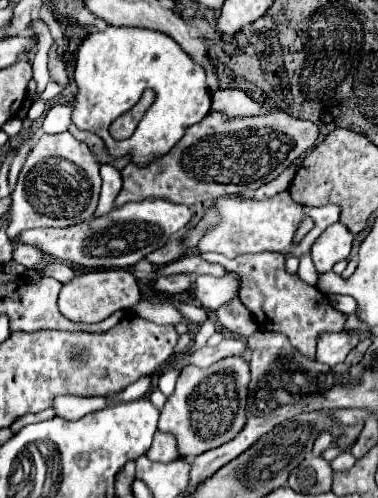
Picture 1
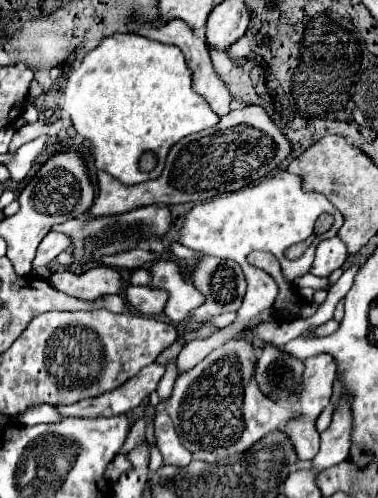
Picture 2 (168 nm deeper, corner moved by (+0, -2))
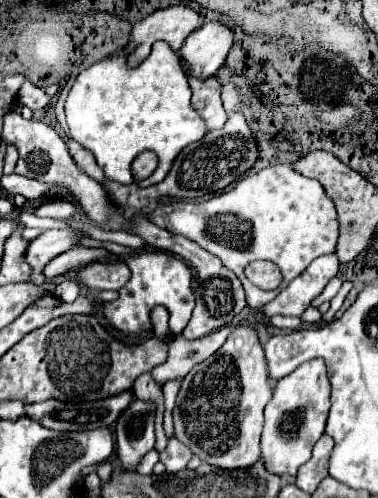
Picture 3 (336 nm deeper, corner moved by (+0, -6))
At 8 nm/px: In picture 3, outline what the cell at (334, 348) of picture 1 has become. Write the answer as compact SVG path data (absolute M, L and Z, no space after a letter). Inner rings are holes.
M309 360L281 378L273 390L273 398L265 406L265 428L261 434L265 470L279 476L295 476L299 466L311 458L313 444L323 436L329 408L329 380L323 360Z

